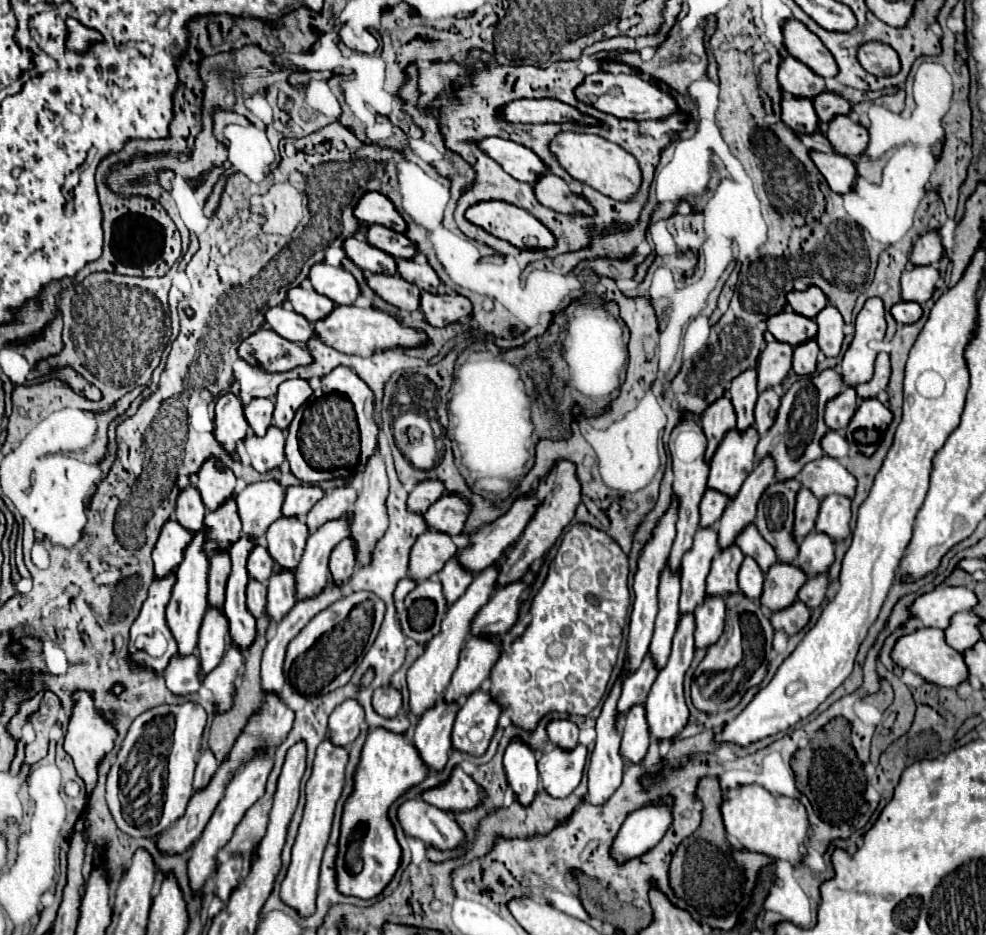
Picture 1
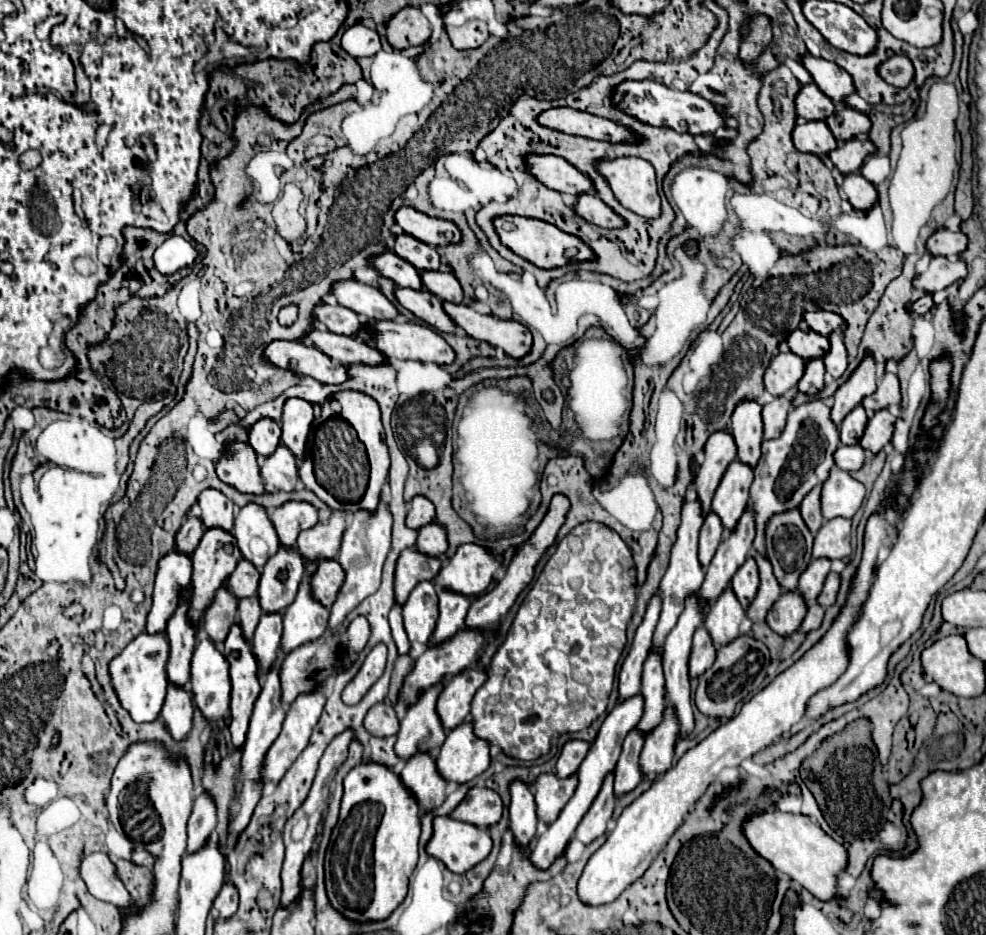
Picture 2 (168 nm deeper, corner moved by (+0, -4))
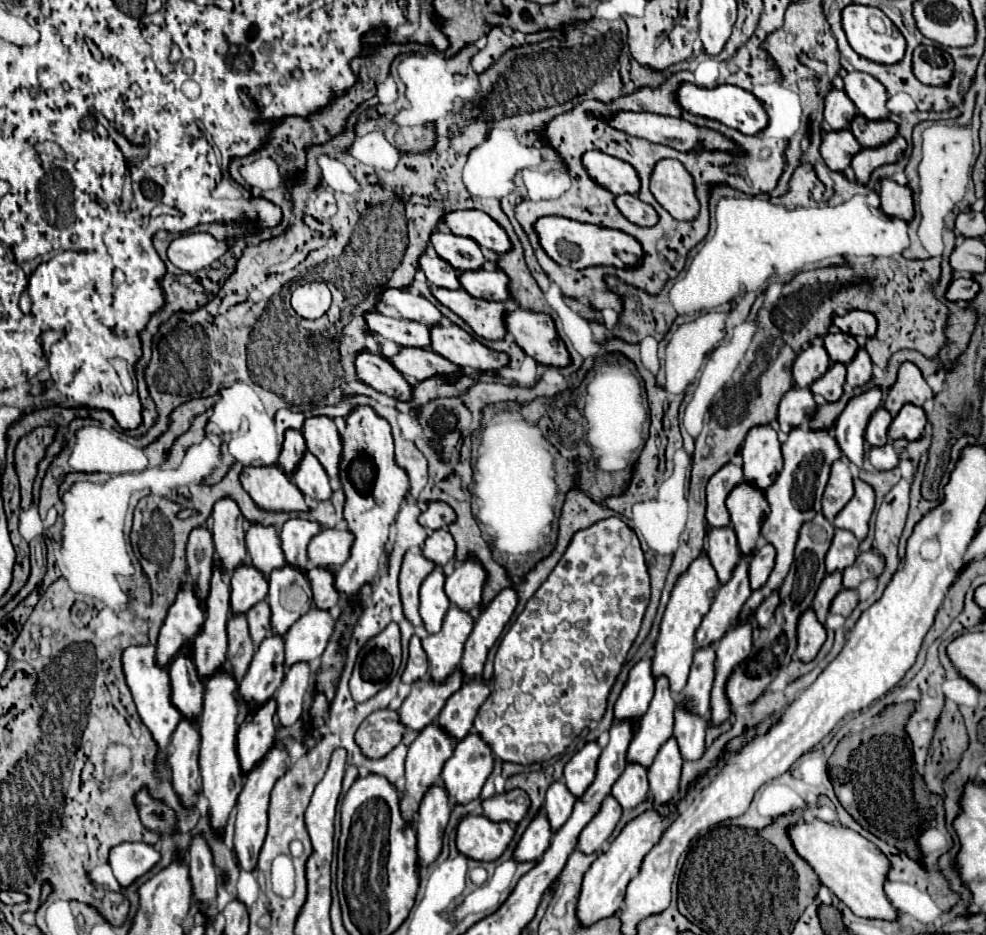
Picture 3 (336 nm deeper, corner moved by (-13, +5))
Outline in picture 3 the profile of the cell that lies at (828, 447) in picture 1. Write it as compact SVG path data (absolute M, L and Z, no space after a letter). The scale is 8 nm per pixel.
M883 445L883 447L871 447L865 455L865 459L879 471L885 469L893 469L899 463L899 453L895 453L895 449L891 445Z

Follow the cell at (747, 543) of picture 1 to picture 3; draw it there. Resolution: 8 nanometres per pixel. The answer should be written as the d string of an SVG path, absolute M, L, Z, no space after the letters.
M773 591L773 593L759 605L759 609L755 611L755 621L757 621L759 627L767 627L767 625L769 625L769 621L771 621L773 615L775 615L777 605L779 605L779 591Z

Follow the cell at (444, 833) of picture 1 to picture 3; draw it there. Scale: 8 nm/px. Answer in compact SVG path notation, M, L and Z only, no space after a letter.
M465 815L457 825L457 849L475 861L495 861L513 837L509 823L495 823L483 815Z

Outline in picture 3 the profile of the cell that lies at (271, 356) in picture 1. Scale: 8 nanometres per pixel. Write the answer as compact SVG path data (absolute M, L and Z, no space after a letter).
M361 351L355 355L353 365L355 365L357 377L363 383L371 385L375 391L395 397L395 399L403 399L403 401L411 397L411 385L381 355Z

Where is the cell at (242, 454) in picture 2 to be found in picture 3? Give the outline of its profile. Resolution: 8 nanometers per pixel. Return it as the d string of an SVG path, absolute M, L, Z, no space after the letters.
M245 467L239 475L245 491L255 503L269 511L307 511L307 503L285 471L267 467Z

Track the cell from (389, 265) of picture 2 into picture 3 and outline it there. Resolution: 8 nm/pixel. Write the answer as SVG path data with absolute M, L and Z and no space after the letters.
M427 247L423 255L419 255L417 265L419 265L419 271L425 273L431 285L445 287L445 289L459 289L457 271L449 263L443 263L443 259L439 259L439 255L435 255L431 247Z

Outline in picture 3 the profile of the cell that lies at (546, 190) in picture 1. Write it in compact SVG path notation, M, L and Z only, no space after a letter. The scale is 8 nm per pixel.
M617 195L615 197L615 207L623 213L625 219L629 219L635 225L651 227L657 223L657 213L651 205L639 201L637 195Z

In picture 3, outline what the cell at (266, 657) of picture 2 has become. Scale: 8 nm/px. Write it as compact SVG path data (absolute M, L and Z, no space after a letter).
M273 633L257 647L249 671L239 683L239 699L247 709L247 703L263 703L279 689L285 675L283 637Z

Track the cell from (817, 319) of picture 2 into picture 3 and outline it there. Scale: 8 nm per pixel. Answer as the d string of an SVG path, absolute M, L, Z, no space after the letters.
M853 309L841 317L833 317L833 325L839 327L839 331L849 333L849 335L863 335L863 337L871 337L875 335L875 317L867 311L859 311Z

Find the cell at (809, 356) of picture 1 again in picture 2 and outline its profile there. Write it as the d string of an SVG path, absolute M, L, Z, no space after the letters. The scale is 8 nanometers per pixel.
M808 360L806 372L798 382L798 390L804 394L818 394L824 388L824 362L822 360Z

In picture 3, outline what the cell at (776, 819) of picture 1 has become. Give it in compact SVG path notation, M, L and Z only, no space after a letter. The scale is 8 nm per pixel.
M821 819L795 823L787 829L787 835L797 855L813 867L819 881L827 885L855 915L867 919L895 919L897 911L891 907L889 899L883 893L883 881L889 871L889 861L871 841L861 837L857 831L837 827Z

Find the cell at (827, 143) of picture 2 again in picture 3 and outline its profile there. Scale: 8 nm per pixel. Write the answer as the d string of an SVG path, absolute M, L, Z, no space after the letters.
M841 129L841 131L827 131L823 135L819 153L833 171L845 171L845 167L851 163L851 155L855 155L855 151L859 149L861 145L853 137L853 133L849 129Z

